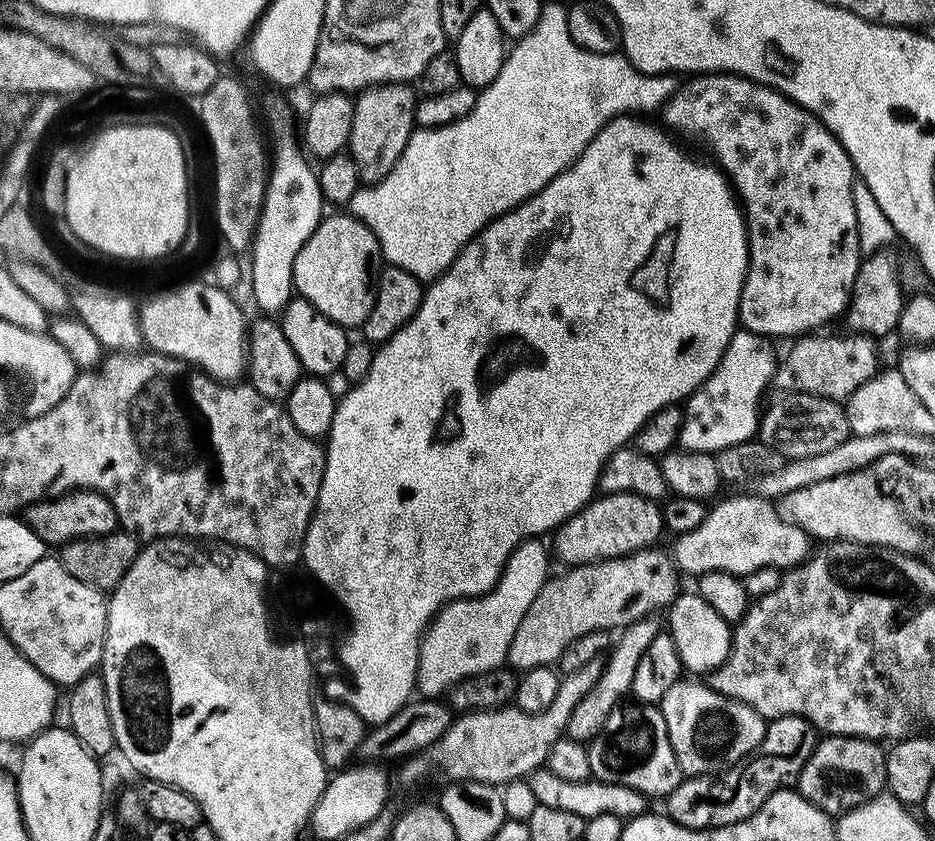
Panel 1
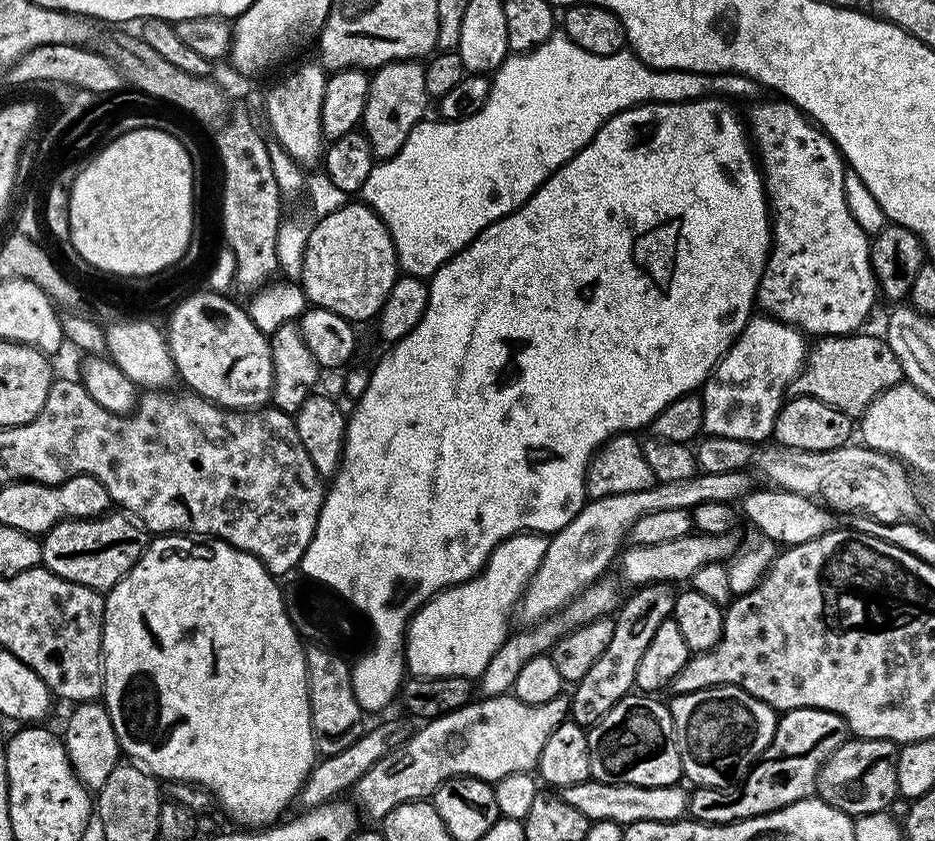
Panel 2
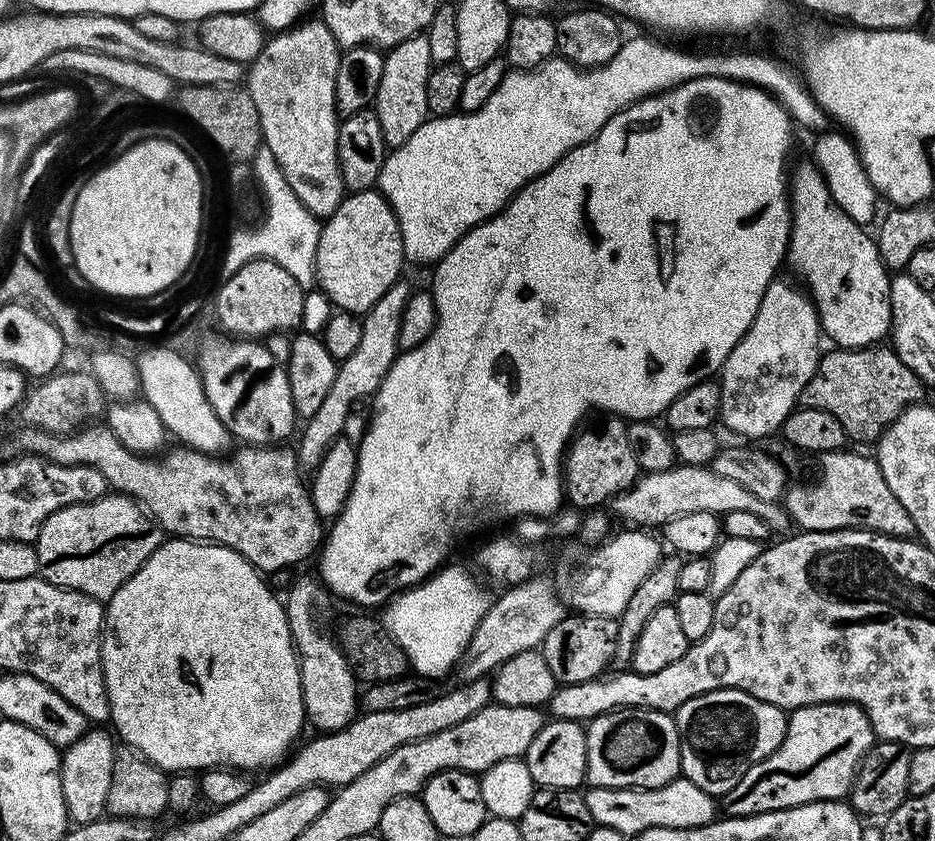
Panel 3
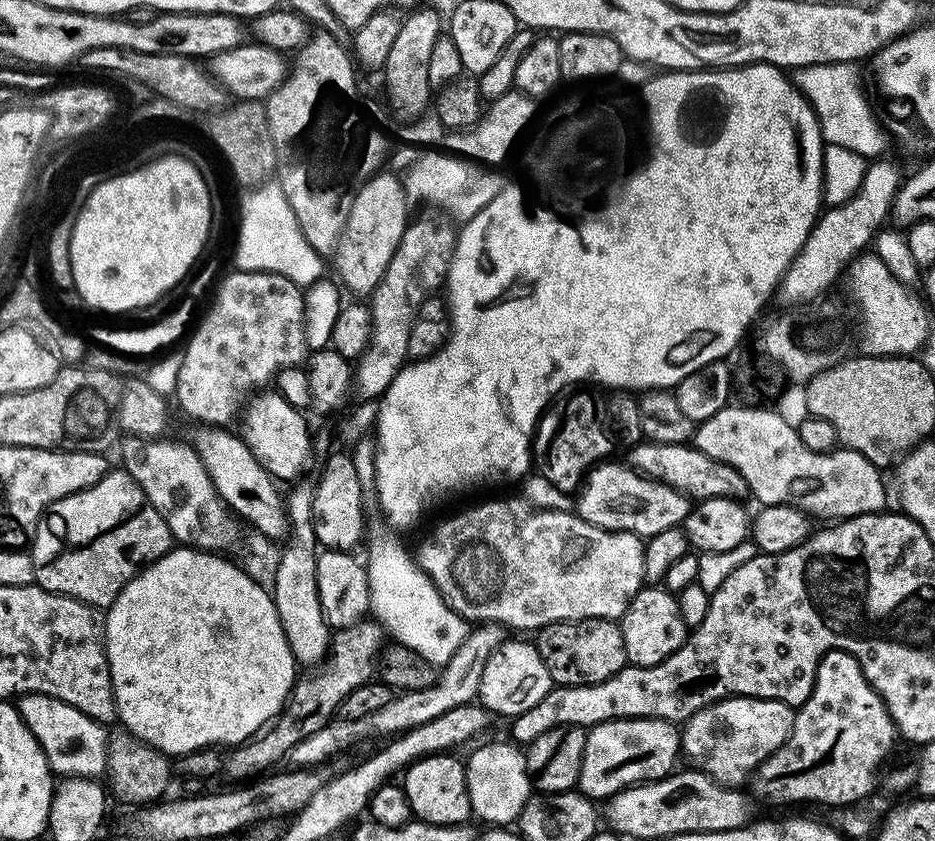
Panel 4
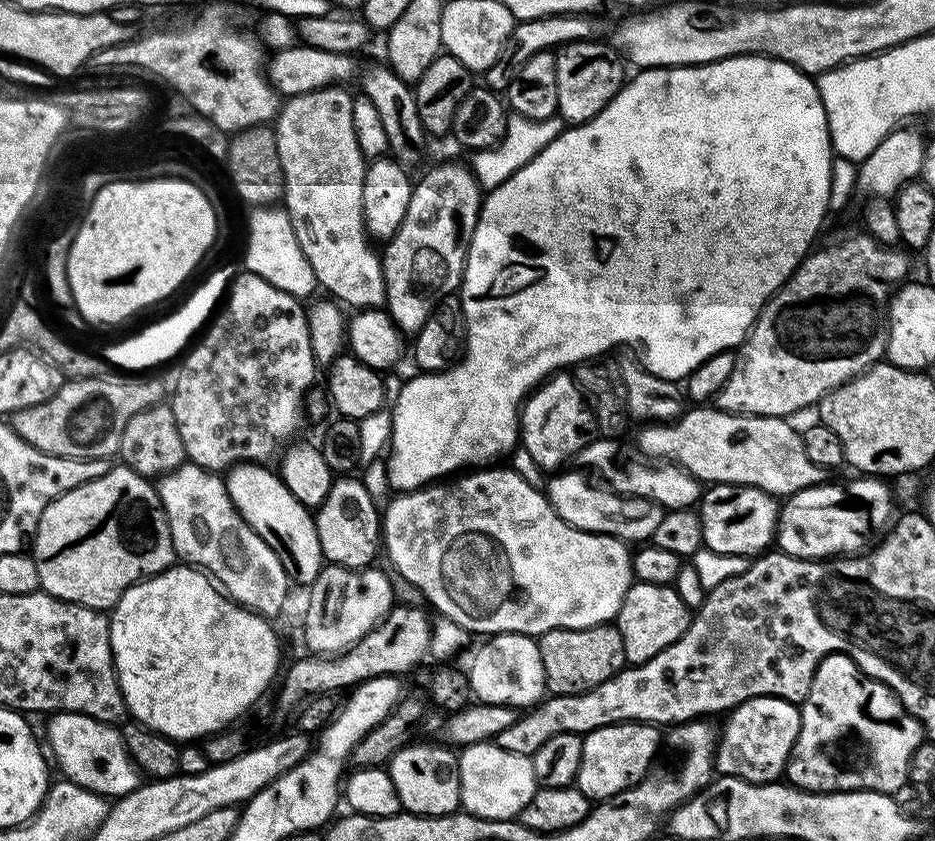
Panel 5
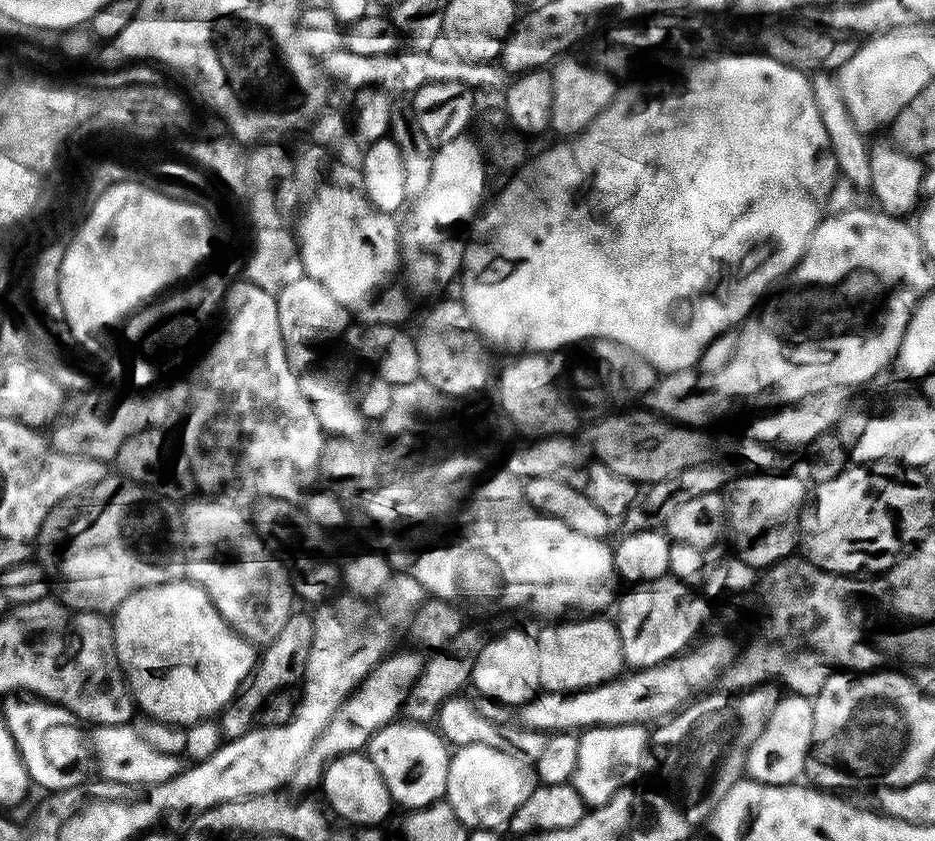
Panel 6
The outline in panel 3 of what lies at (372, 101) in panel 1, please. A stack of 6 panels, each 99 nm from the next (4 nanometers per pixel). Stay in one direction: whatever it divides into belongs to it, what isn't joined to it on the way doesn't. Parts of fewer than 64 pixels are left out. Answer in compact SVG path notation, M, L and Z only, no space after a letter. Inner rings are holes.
M424 34L411 36L387 49L382 66L382 82L378 82L378 94L374 101L374 111L378 126L382 126L382 138L389 149L400 148L418 126L429 119L427 106L427 78L434 63L430 56L430 47Z

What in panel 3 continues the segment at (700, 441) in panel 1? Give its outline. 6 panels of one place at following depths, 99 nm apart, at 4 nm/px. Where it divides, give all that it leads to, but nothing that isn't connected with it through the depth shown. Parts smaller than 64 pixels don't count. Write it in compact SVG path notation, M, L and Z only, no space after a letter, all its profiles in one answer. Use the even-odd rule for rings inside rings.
M773 278L766 286L754 322L730 350L718 373L719 423L740 436L749 436L752 442L783 429L786 418L803 397L805 386L814 378L822 355L820 313L811 295L799 283L787 284L780 279Z

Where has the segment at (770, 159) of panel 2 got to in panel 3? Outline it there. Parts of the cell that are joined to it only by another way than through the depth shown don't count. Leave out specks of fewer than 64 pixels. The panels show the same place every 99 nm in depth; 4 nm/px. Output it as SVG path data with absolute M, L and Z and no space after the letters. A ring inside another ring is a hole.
M807 162L796 173L791 173L790 176L790 235L788 238L788 251L786 253L787 263L792 263L792 268L801 276L799 279L803 281L806 285L807 291L810 293L817 312L820 313L820 327L822 329L823 335L828 336L833 341L833 345L839 346L841 348L870 348L881 343L880 340L889 335L890 329L892 327L892 314L891 314L891 302L890 302L890 272L889 269L884 266L884 259L880 257L880 251L876 245L875 239L871 235L867 236L865 225L854 222L850 217L843 212L843 210L837 206L834 202L834 198L830 198L830 190L826 186L824 181L824 176L820 173L820 169L816 167L815 163Z

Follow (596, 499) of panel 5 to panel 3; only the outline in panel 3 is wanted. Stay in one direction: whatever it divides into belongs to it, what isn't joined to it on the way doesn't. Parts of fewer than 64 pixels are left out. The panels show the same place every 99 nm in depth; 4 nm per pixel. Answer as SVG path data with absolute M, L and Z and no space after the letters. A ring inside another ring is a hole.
M677 463L675 467L661 472L645 472L632 487L625 489L611 497L611 515L617 520L625 520L625 525L639 526L644 530L662 526L665 521L675 516L690 514L691 512L715 512L723 514L734 510L748 510L750 514L758 514L762 522L773 533L784 534L789 531L790 521L787 512L777 501L763 501L750 494L745 487L734 480L724 478L721 474L713 472L711 467L690 466Z

